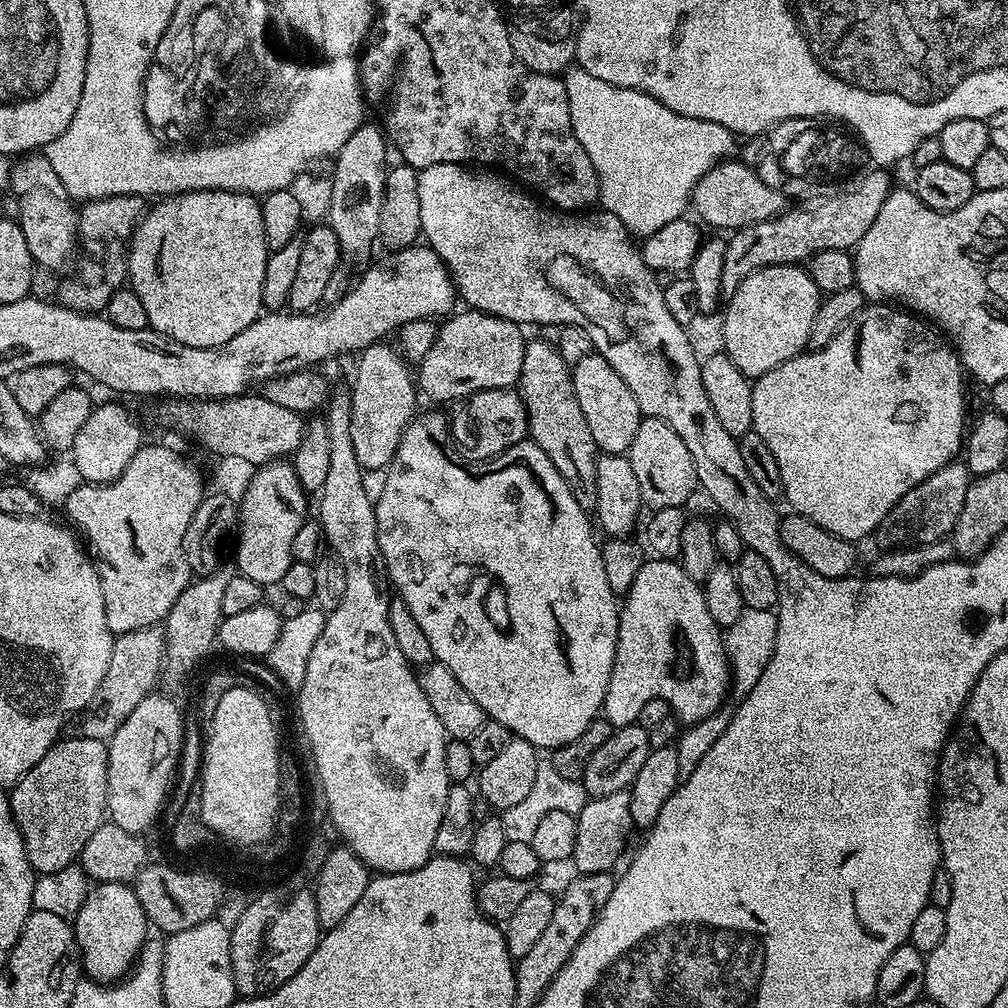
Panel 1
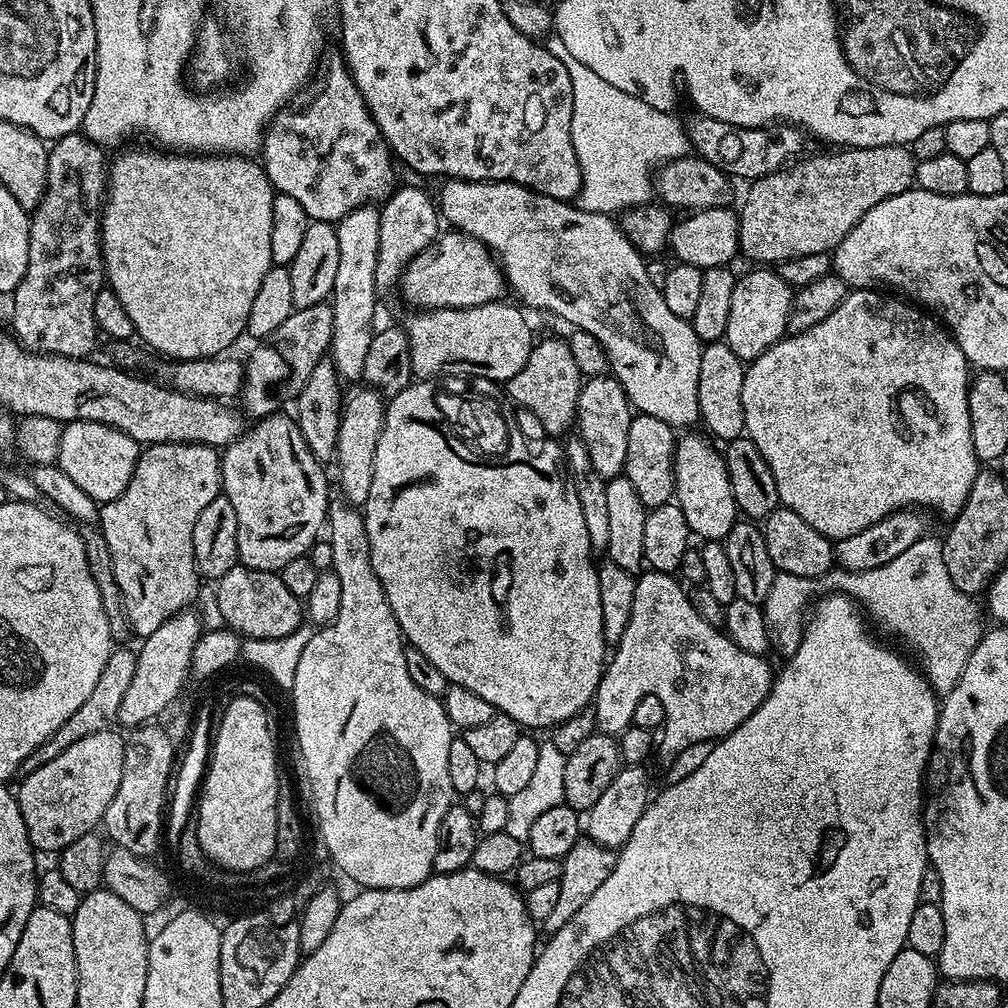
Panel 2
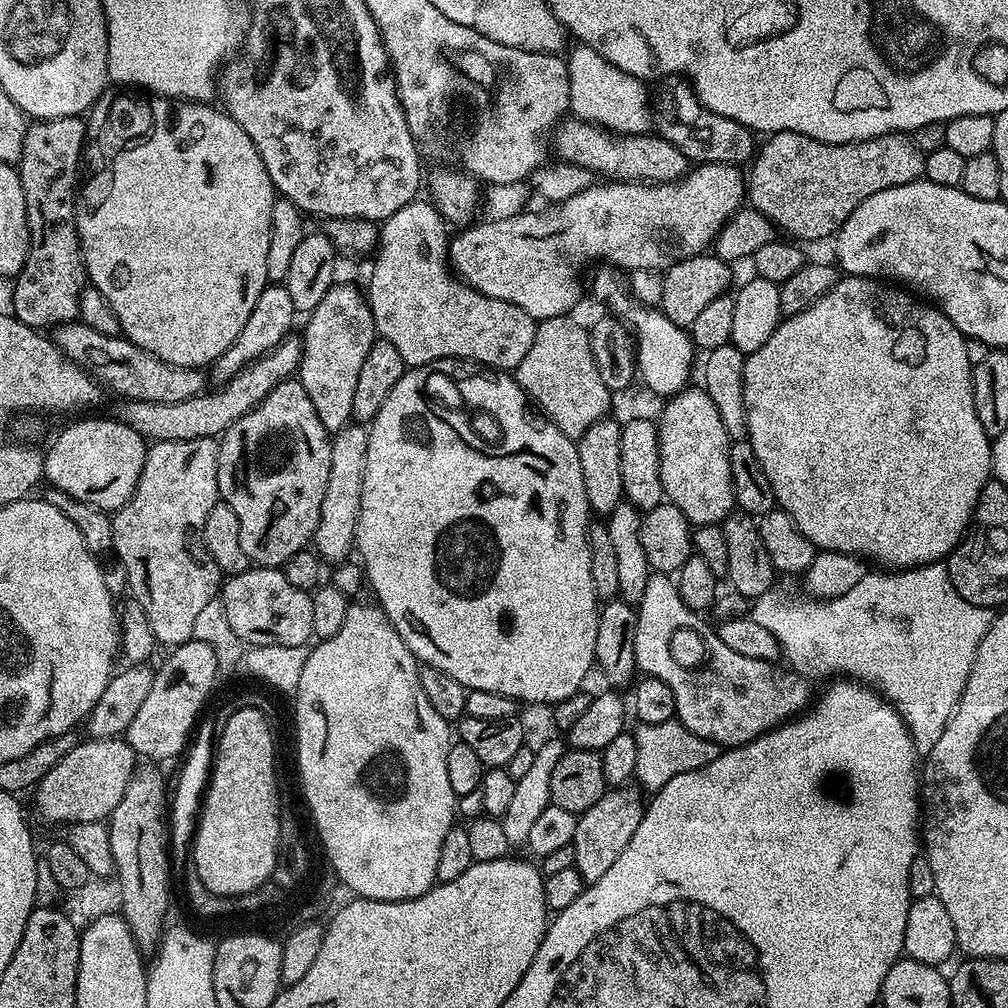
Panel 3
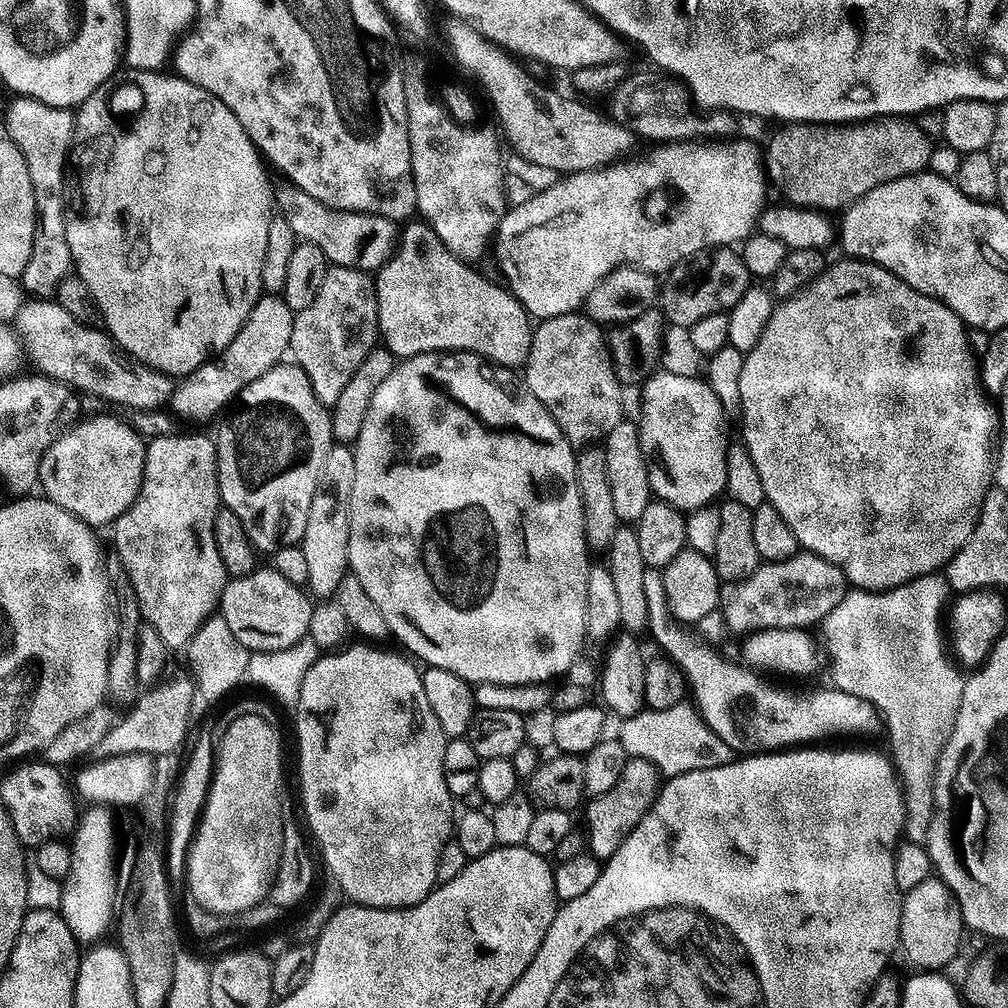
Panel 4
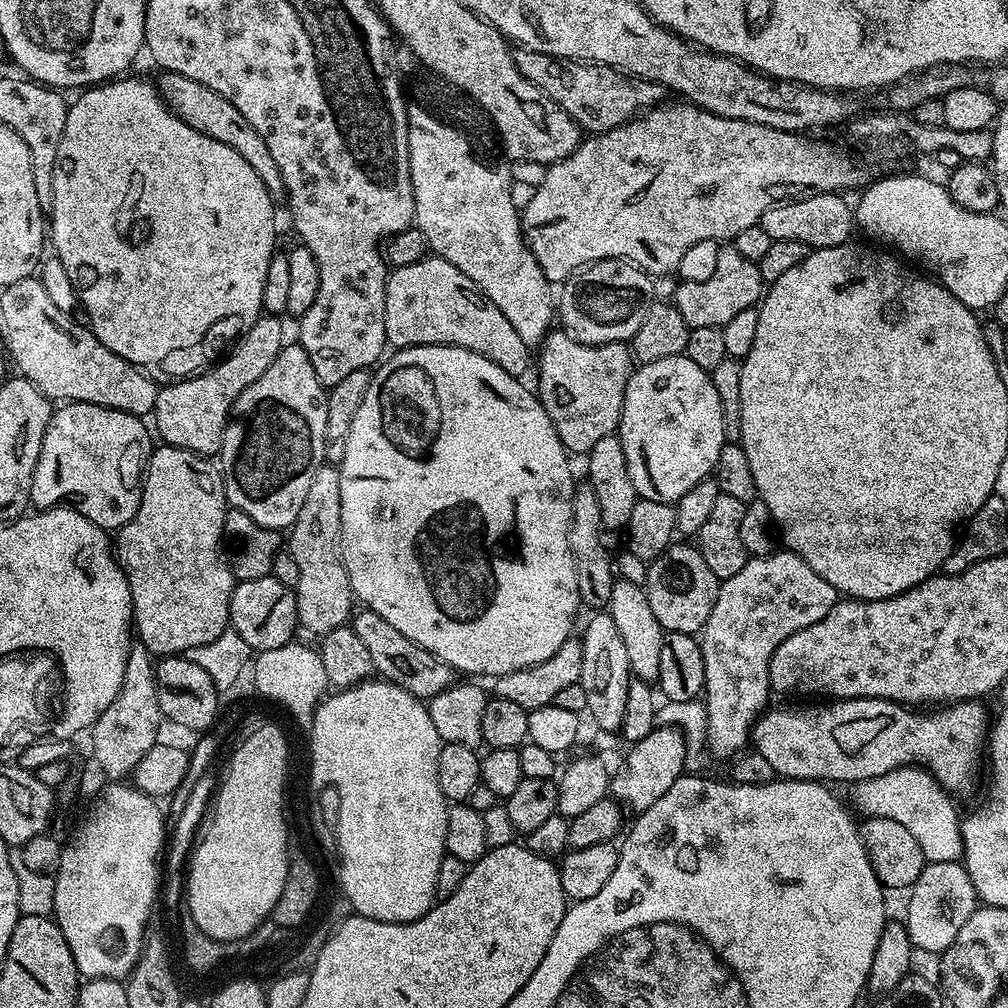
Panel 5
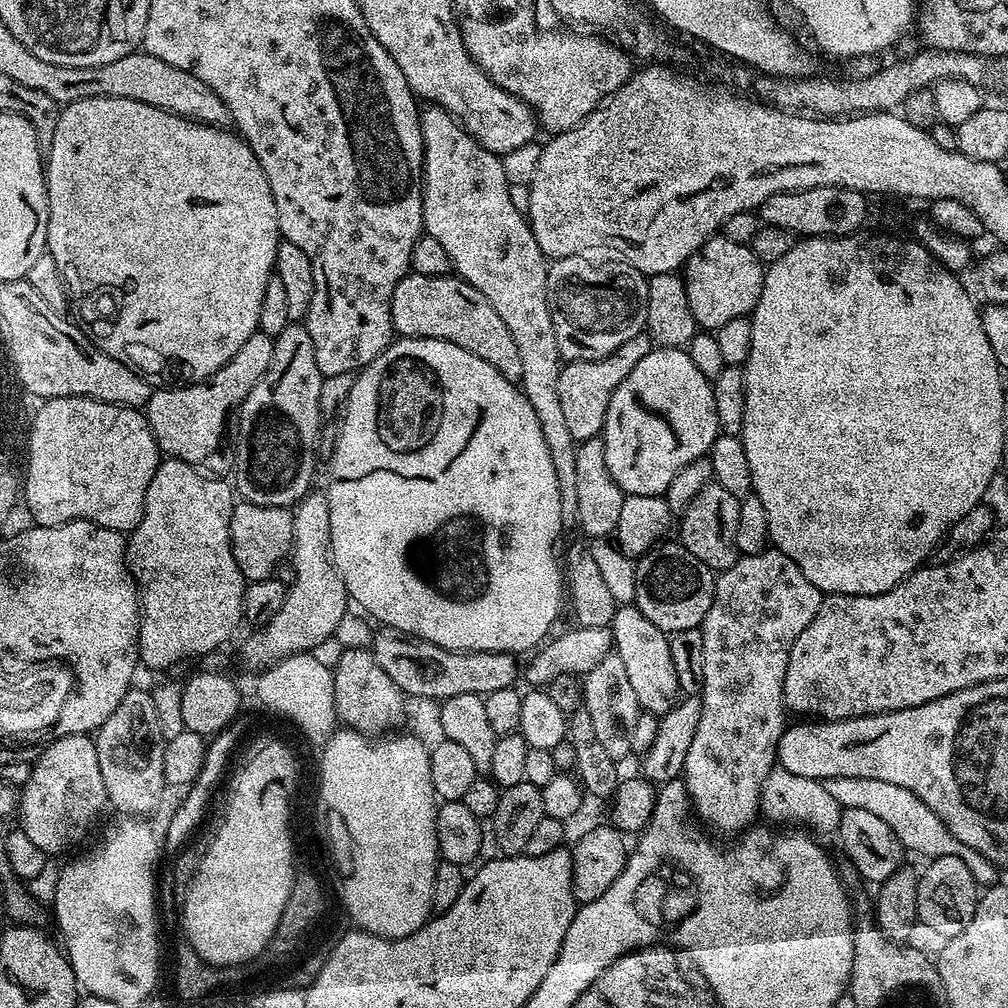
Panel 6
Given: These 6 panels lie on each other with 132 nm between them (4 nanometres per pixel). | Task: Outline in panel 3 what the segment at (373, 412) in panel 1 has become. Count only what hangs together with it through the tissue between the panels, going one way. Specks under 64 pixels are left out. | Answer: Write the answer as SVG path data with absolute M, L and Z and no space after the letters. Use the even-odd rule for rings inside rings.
M349 422L342 431L331 437L331 442L330 478L326 478L326 494L322 494L322 510L314 537L314 551L321 560L337 566L347 561L354 552L362 502L362 482L366 470L368 428L360 422Z

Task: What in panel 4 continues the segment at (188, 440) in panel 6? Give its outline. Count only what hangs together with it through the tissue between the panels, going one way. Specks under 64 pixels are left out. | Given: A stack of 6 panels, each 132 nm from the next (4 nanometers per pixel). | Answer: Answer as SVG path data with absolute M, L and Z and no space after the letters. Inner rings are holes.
M261 295L254 310L250 310L242 330L234 334L234 342L230 342L224 352L207 360L173 387L171 411L184 420L208 420L218 415L231 400L233 403L239 397L246 385L254 382L254 378L262 378L266 370L281 363L289 355L290 334L294 334L295 317L296 313L290 310L290 306L286 306L283 295Z

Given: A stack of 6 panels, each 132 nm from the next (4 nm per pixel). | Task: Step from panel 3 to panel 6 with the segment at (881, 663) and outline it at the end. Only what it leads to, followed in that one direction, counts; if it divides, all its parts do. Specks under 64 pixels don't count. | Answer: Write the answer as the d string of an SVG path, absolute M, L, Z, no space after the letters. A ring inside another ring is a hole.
M830 778L823 783L830 793L833 805L841 809L867 810L876 817L882 818L882 822L886 822L886 826L894 830L894 834L900 839L900 844L909 853L917 852L918 855L928 856L927 858L932 860L953 856L966 862L977 885L990 889L1001 883L1002 876L996 873L997 865L982 854L978 854L978 850L954 838L954 834L950 834L950 830L942 822L942 818L938 818L938 814L934 814L934 810L930 810L930 806L926 806L926 802L922 802L922 798L918 798L910 790L902 786L894 786L890 782L878 782L870 778Z

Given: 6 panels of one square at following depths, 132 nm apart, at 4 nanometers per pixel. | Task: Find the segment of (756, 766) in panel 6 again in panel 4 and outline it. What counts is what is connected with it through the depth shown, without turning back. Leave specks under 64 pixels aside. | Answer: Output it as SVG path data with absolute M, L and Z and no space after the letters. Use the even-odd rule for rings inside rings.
M799 551L794 553L786 562L761 563L760 567L750 574L750 578L740 580L737 584L724 584L720 590L719 611L724 611L724 624L732 632L744 632L751 634L762 630L774 630L775 628L802 628L811 629L811 624L819 625L842 602L842 598L850 590L844 572L836 564L826 562L813 552Z

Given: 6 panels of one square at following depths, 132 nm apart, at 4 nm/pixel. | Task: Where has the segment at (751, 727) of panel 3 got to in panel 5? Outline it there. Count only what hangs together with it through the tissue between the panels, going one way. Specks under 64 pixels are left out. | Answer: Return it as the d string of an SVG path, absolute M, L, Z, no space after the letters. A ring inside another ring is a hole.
M832 700L831 702L808 702L805 708L775 708L769 707L761 712L755 724L752 726L752 734L750 737L751 747L758 754L762 754L762 758L766 758L766 762L770 762L773 773L777 777L787 778L789 780L818 780L821 782L833 782L832 780L841 780L849 786L855 785L862 780L873 780L882 774L886 774L895 768L906 768L912 765L919 766L931 772L933 778L938 781L944 788L945 792L955 794L957 797L964 796L967 792L972 792L976 788L976 783L981 783L982 772L980 776L980 764L982 768L982 757L986 752L986 741L990 731L990 712L983 708L980 700L961 700L959 702L949 703L941 712L932 712L929 716L923 716L923 711L913 710L911 707L903 704L897 704L895 700Z

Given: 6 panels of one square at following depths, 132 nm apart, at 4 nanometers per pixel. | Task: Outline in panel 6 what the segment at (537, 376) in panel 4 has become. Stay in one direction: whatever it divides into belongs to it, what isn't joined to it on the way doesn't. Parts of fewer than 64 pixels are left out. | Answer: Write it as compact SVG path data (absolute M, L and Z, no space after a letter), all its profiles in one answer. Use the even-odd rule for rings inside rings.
M641 334L630 338L630 342L622 342L618 350L614 350L603 360L570 360L561 367L558 374L558 403L562 405L562 415L566 418L566 427L577 441L589 440L600 436L604 430L606 410L610 406L610 398L614 398L614 390L622 386L626 374L646 358L654 347L651 336Z

